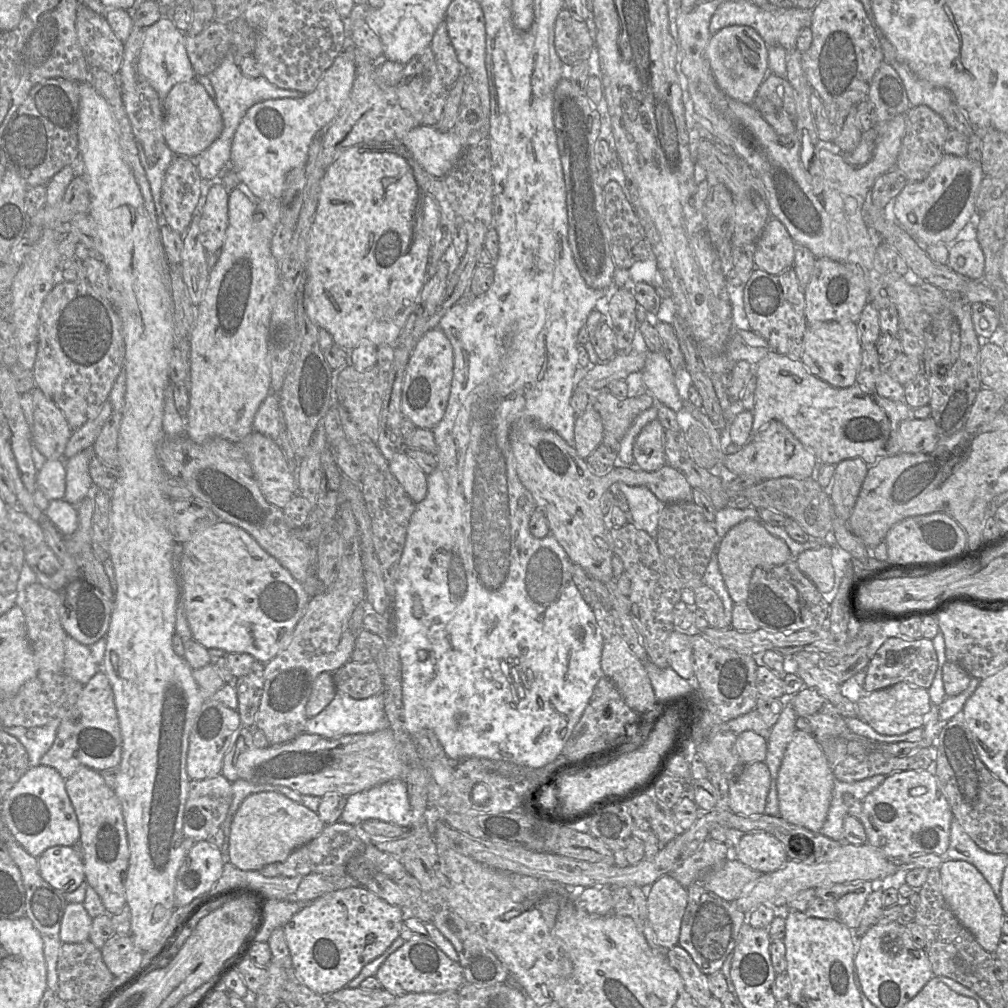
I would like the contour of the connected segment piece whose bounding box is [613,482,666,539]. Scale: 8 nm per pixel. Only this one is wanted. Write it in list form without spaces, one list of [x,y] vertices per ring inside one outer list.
[[[617,482],[613,486],[616,486],[627,499],[630,522],[655,539],[658,519],[666,504],[645,486],[629,486],[622,482]]]

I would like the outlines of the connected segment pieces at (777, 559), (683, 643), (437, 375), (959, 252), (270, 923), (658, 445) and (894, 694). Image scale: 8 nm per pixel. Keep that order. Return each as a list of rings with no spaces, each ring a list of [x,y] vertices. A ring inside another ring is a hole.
[[[745,520],[732,527],[722,539],[718,550],[719,569],[734,604],[746,604],[748,587],[755,568],[776,567],[792,559],[786,543],[771,535],[760,523],[754,520]]]
[[[675,627],[668,638],[669,666],[684,679],[694,677],[691,637],[697,633]]]
[[[434,327],[417,340],[409,356],[401,390],[402,415],[418,428],[433,429],[445,413],[452,377],[452,345],[444,332]]]
[[[977,239],[960,241],[949,249],[947,265],[970,280],[982,279],[984,264],[984,254]]]
[[[271,899],[265,904],[261,903],[259,910],[262,914],[262,923],[255,941],[267,942],[276,928],[283,927],[306,904]]]
[[[656,418],[646,424],[633,445],[634,463],[647,472],[654,472],[665,465],[665,429]]]
[[[899,682],[886,689],[864,694],[856,703],[857,718],[882,735],[900,735],[921,728],[924,717],[930,711],[931,701],[927,689]]]

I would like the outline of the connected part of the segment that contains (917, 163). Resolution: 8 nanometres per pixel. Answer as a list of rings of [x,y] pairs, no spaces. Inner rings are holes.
[[[925,105],[911,107],[907,111],[905,132],[895,167],[905,174],[908,182],[922,181],[941,160],[948,130],[943,116]]]

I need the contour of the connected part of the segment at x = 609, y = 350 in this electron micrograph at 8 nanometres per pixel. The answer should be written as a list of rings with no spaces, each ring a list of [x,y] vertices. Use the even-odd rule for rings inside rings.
[[[594,309],[588,316],[586,325],[589,332],[589,341],[601,361],[613,358],[618,352],[616,336],[607,314]]]

